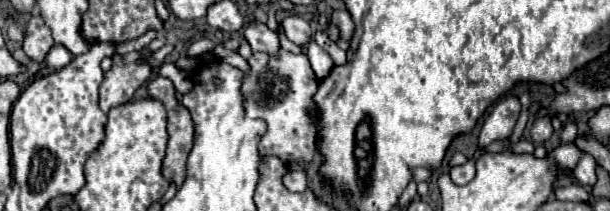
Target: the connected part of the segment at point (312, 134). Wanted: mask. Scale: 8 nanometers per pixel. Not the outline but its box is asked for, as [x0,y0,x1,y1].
[243,50,319,164]

